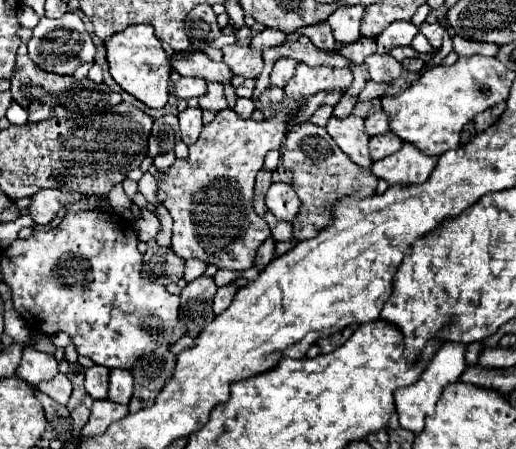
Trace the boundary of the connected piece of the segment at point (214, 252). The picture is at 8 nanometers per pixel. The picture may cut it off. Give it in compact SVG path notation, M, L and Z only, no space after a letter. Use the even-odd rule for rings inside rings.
M286 107L286 109L274 109L272 115L266 117L266 119L262 119L262 121L256 121L256 119L242 119L242 117L238 117L232 109L218 111L216 119L214 119L212 123L204 125L204 129L202 129L198 141L188 147L188 155L186 155L184 159L176 159L166 171L162 171L162 173L164 173L164 179L158 179L156 197L158 197L158 203L164 205L164 207L170 211L172 219L174 219L174 235L172 235L172 245L170 245L170 247L172 247L172 251L174 251L178 257L182 257L182 259L194 259L194 257L196 257L196 259L200 259L200 261L206 261L206 263L210 263L210 265L216 265L218 269L230 269L230 271L246 271L246 269L250 269L250 267L254 265L256 249L270 237L270 229L268 229L266 221L264 221L262 217L258 217L258 215L254 213L254 207L252 207L252 199L254 199L254 179L256 179L256 173L258 173L258 171L262 169L262 165L264 165L266 153L268 153L270 149L280 149L282 137L286 135L286 129L288 129L288 125L290 125L290 117L292 117L292 109L288 109L288 107Z

